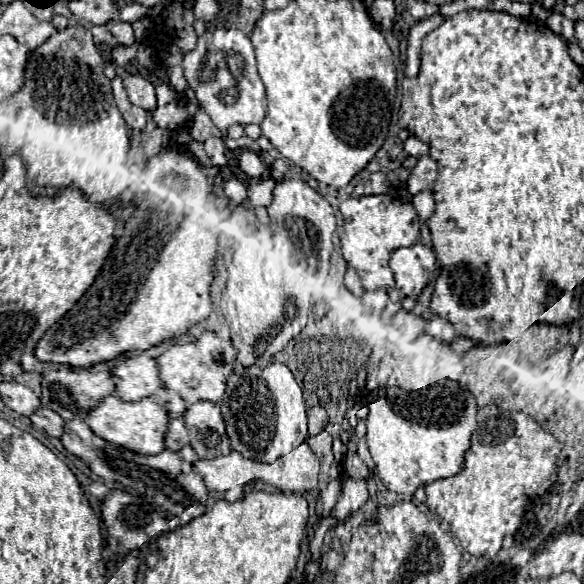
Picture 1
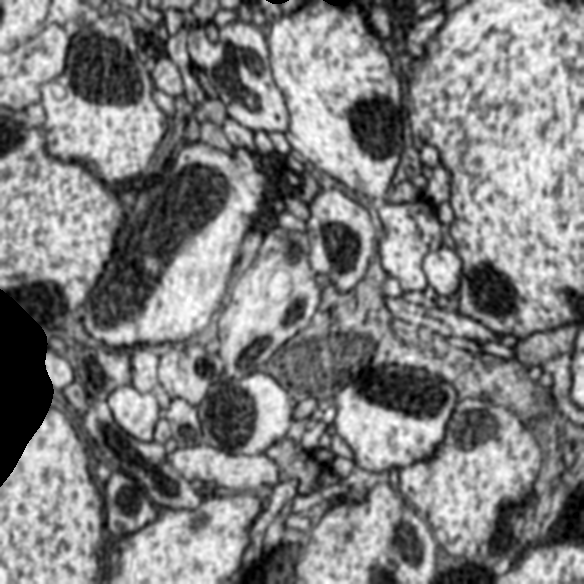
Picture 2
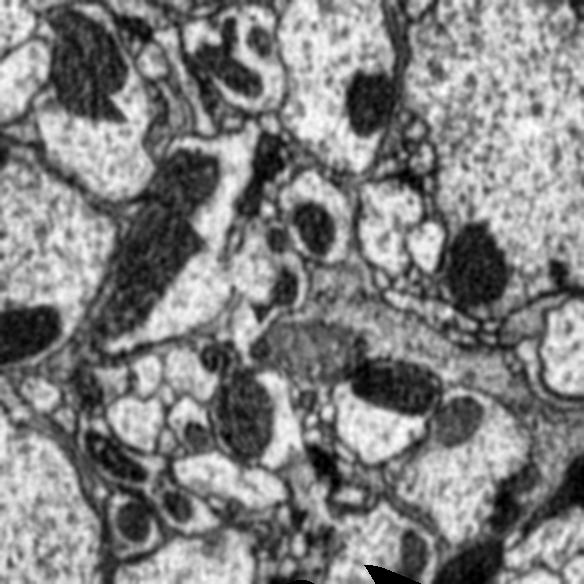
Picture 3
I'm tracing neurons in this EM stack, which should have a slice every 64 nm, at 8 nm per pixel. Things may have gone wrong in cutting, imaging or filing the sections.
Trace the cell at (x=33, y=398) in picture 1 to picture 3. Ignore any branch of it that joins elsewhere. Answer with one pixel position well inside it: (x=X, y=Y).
(x=37, y=390)

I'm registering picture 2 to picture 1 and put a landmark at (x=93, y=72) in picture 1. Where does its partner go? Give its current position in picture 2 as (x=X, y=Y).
(x=131, y=58)

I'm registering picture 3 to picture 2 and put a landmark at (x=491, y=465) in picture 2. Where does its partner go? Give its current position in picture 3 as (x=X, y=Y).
(x=485, y=447)

